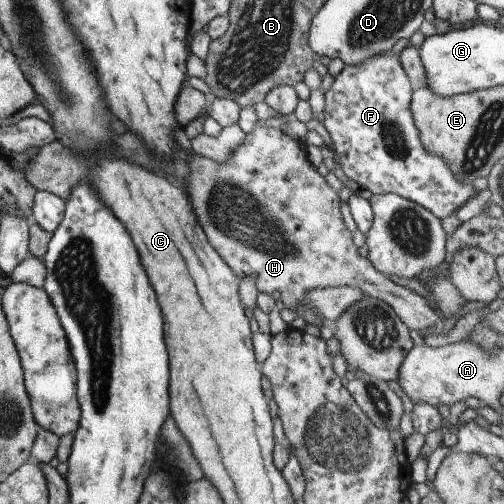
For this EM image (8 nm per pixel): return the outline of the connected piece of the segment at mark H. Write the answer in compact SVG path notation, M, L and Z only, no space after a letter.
M255 126L249 133L245 133L243 142L232 152L225 163L216 163L211 159L195 156L187 158L183 164L183 154L177 150L175 162L161 162L153 154L143 150L141 142L133 134L121 134L113 138L117 148L115 156L123 158L133 166L143 166L145 170L161 170L165 174L173 174L185 180L189 190L191 208L201 224L207 240L211 242L213 250L225 260L231 272L237 278L247 277L255 281L259 293L277 292L277 298L285 307L294 310L302 317L306 324L319 328L324 322L302 302L303 295L311 289L323 287L353 287L359 289L363 295L386 302L398 314L398 317L410 330L422 332L424 328L433 327L441 318L429 307L426 300L414 291L388 280L377 272L371 263L357 254L357 247L353 245L352 234L343 225L339 214L340 201L335 191L329 187L325 179L319 175L317 169L307 161L303 143L293 140L281 129Z

